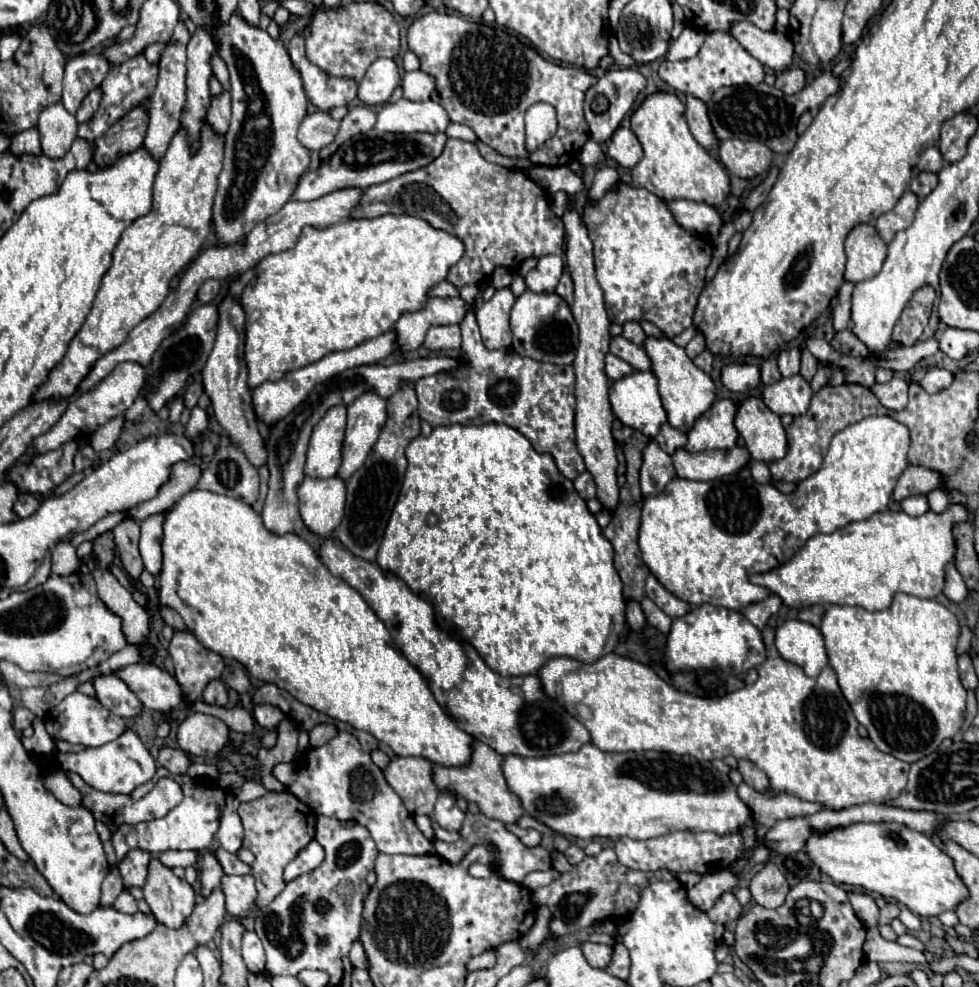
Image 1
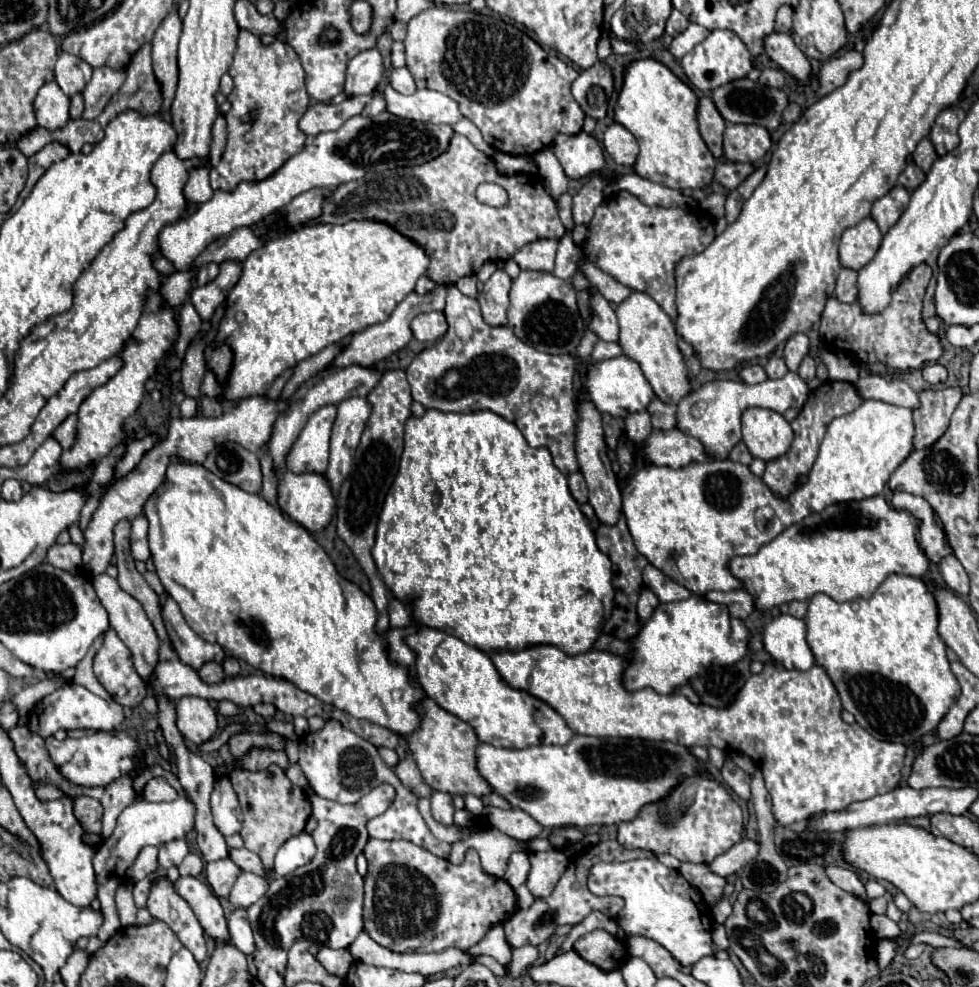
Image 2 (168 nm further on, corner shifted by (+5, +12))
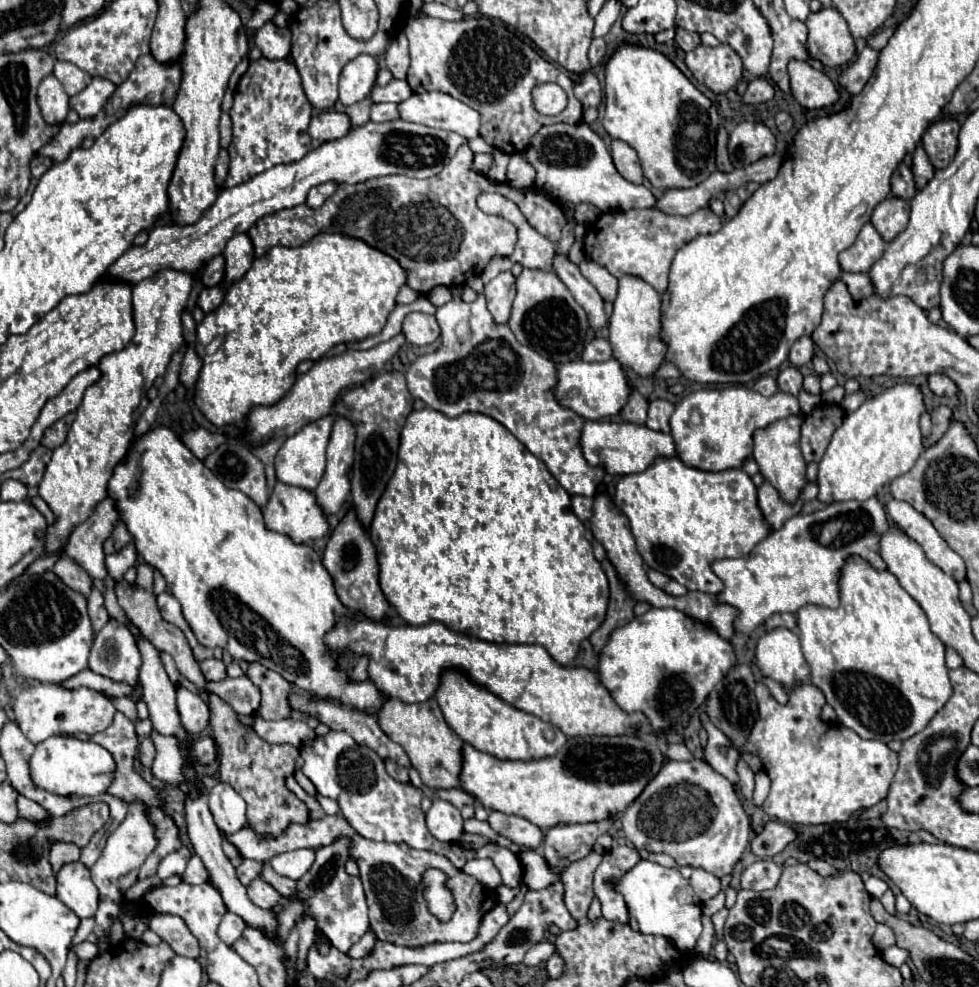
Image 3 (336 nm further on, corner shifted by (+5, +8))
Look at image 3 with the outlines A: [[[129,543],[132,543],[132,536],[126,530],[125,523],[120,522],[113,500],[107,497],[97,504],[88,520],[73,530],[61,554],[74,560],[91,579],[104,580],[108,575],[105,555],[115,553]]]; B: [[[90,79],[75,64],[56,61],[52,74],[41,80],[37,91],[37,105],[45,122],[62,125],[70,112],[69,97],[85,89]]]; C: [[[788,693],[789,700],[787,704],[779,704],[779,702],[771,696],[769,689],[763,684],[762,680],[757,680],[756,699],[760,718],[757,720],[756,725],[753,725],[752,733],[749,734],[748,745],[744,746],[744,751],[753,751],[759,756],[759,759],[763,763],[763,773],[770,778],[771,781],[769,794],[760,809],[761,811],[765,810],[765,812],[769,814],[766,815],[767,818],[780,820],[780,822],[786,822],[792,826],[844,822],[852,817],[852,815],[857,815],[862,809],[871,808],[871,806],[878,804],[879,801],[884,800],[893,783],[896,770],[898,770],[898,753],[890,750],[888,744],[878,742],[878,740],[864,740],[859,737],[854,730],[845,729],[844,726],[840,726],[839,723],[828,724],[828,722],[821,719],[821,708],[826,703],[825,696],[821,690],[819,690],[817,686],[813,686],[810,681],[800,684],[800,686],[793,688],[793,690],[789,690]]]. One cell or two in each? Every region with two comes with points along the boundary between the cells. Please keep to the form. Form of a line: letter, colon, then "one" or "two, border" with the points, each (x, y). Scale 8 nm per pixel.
A: two, border (119, 521), (113, 525), (109, 535), (102, 543), (102, 549), (106, 554)
B: two, border (53, 73), (61, 85), (69, 96)
C: one

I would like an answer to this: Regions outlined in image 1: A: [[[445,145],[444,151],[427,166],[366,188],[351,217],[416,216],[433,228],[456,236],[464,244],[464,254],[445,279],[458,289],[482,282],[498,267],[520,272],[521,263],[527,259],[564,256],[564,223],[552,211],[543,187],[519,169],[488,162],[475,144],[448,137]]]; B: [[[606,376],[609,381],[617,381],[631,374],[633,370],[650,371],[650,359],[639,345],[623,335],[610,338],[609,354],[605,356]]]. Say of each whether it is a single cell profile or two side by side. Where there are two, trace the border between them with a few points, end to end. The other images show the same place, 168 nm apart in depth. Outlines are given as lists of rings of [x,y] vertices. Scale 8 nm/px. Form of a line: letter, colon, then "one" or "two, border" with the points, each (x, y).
A: one
B: two, border (609, 353), (611, 352), (621, 357), (633, 369)

